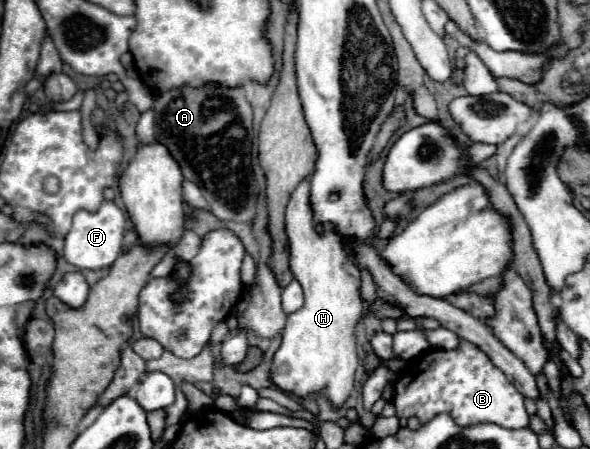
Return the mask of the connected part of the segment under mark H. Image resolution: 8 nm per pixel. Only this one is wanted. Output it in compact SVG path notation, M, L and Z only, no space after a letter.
M310 180L300 182L294 194L290 196L290 204L286 208L286 236L290 244L290 272L300 282L304 290L304 306L288 316L286 328L282 332L282 344L272 358L270 382L284 392L290 392L302 400L312 396L324 396L332 408L342 408L354 388L354 372L358 366L356 356L356 324L362 318L362 296L360 296L360 270L356 268L350 248L336 234L334 226L324 226L322 232L314 230L312 214L310 214Z

